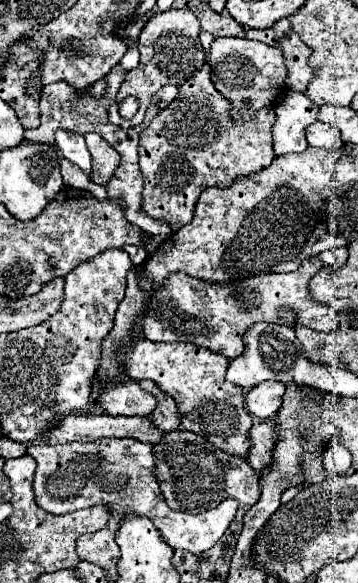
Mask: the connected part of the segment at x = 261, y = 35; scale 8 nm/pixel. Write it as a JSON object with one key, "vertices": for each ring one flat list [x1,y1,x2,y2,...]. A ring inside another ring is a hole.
{"vertices":[[287,18,279,20,277,24,273,24,271,28,265,28,265,30,253,30,251,28,247,32,247,38,281,48,285,54,287,72,289,72,287,74,287,86,291,90,305,92,305,86,315,76,315,70,309,64,313,50,301,40,301,36,297,36,297,32,293,32]]}

